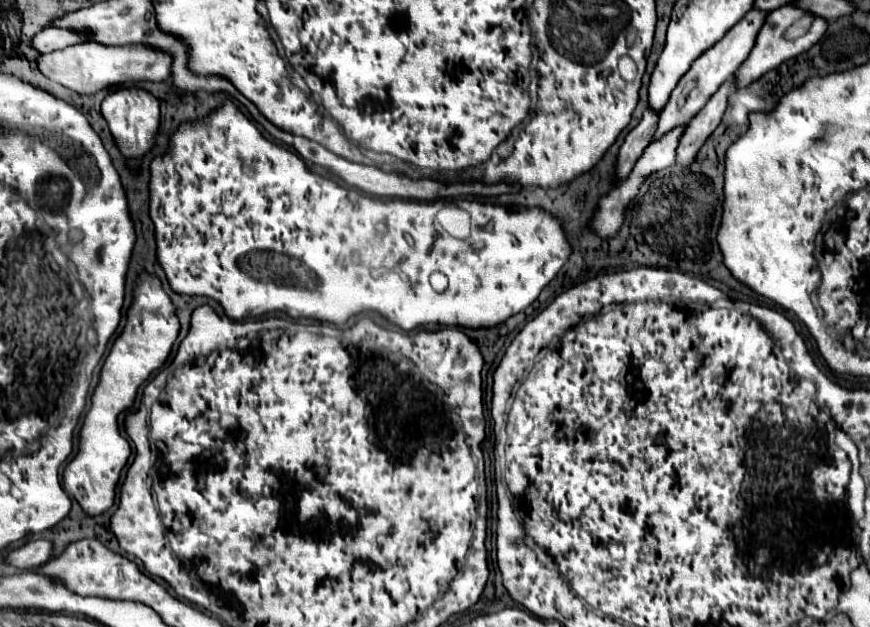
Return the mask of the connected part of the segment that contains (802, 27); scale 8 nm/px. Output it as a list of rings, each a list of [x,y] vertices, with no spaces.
[[[786,5],[786,7],[778,7],[778,11],[772,11],[766,17],[766,23],[762,25],[762,31],[758,31],[758,39],[754,43],[754,51],[750,51],[746,63],[742,63],[742,67],[734,73],[734,87],[744,89],[750,83],[758,81],[764,73],[776,69],[780,63],[792,59],[794,55],[800,55],[804,51],[808,51],[826,31],[828,21],[822,17],[814,17],[808,15],[806,11],[794,7],[794,5]]]

